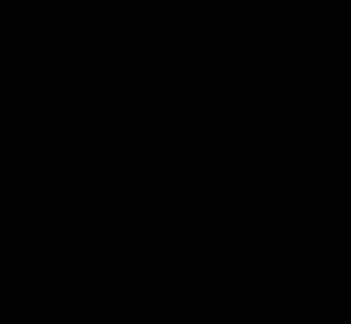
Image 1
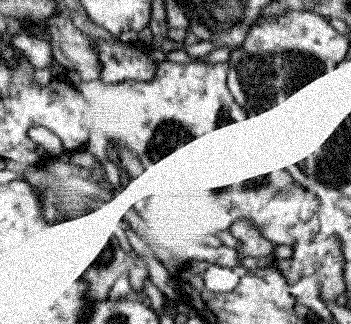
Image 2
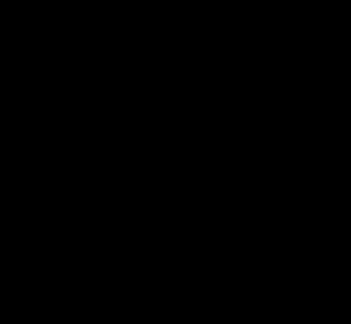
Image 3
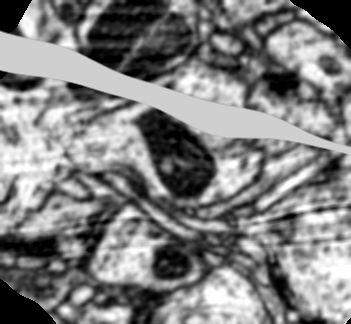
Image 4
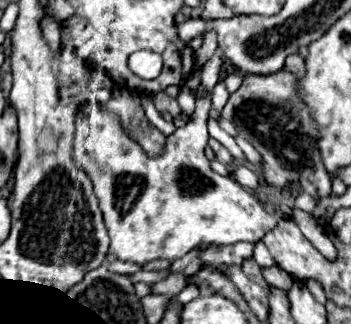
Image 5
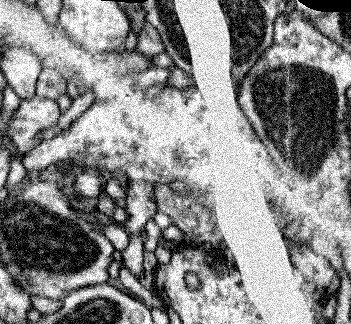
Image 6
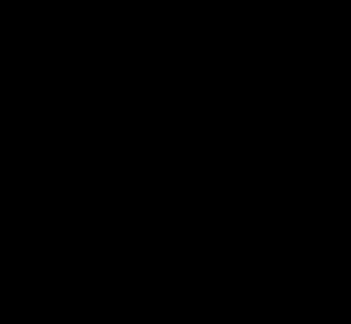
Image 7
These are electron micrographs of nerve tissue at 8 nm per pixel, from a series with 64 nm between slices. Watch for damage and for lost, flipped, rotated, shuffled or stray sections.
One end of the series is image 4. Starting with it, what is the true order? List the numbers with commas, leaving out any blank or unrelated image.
4, 2, 5, 6

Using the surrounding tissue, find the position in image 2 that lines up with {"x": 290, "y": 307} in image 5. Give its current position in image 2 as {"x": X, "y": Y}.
{"x": 59, "y": 52}

